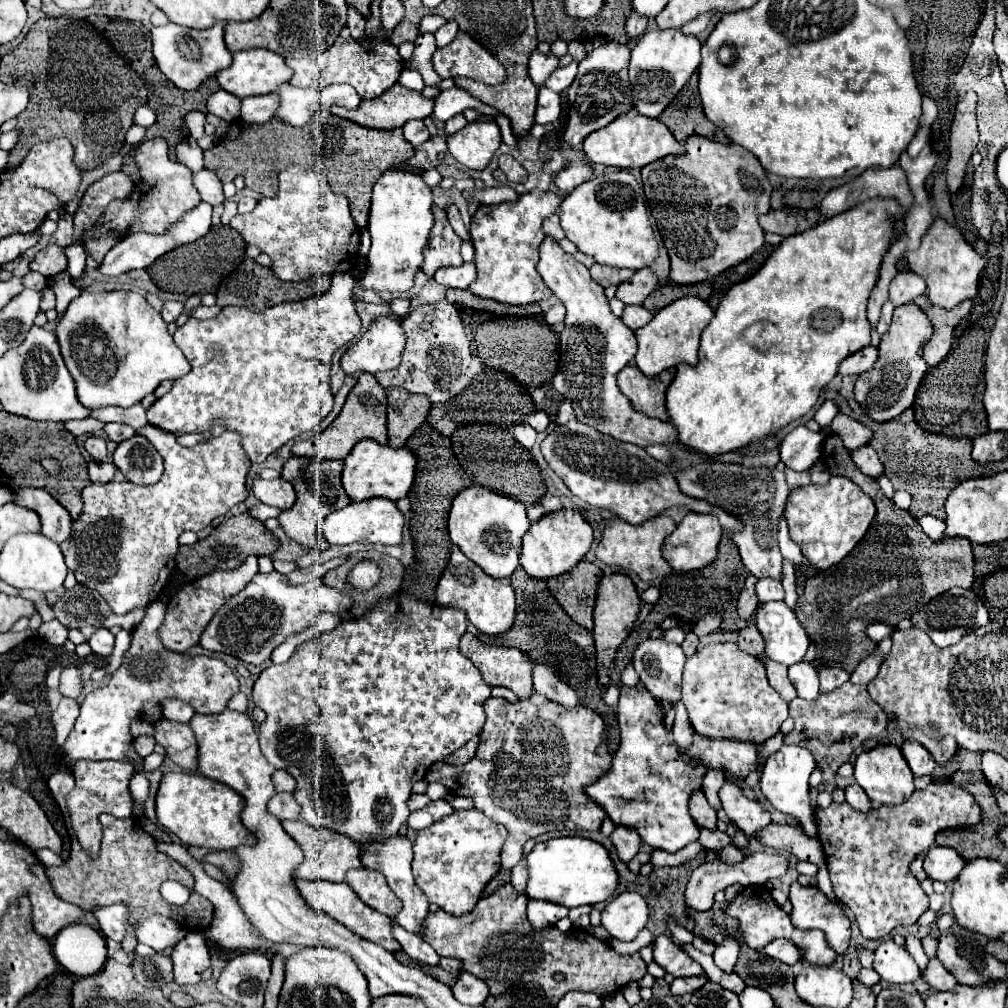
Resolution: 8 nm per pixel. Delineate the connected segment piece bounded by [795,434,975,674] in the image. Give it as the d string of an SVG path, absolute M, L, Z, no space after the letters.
M829 434L825 438L823 462L831 474L847 476L865 494L873 496L877 506L877 514L863 540L843 562L809 578L795 604L797 620L805 628L809 640L817 644L817 658L813 664L835 664L851 674L857 664L871 656L877 648L875 642L865 636L865 628L869 624L883 622L895 626L919 612L937 594L943 594L955 586L971 588L975 582L975 558L969 540L945 538L931 542L909 512L897 508L887 496L881 494L883 490L877 480L863 476L863 472L855 468L855 462L851 460L849 450L841 444L839 436Z

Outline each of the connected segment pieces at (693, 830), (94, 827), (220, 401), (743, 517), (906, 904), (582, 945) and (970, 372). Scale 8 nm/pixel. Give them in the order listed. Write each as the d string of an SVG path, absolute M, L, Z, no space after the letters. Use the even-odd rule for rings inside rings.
M639 682L637 686L621 688L619 704L617 704L617 722L621 728L621 746L613 756L611 770L601 776L597 782L585 788L587 796L597 802L601 808L605 808L607 816L613 820L615 826L629 826L635 828L645 844L651 848L659 848L665 852L677 852L689 842L695 842L699 838L699 830L695 820L689 814L689 796L693 790L701 788L703 776L711 768L719 770L729 770L741 778L745 778L749 772L757 770L757 746L755 744L743 744L735 740L713 740L713 738L703 738L695 734L693 738L693 748L689 752L679 752L675 748L671 732L665 730L663 726L663 716L659 710L657 700L647 692L647 688Z
M79 760L73 764L73 776L75 776L75 788L66 797L66 803L71 816L71 826L77 834L77 840L89 856L99 856L101 846L101 824L99 814L109 812L117 818L129 818L133 798L129 792L129 778L135 774L131 764L123 764L119 760L103 760L103 762L91 762L91 760Z
M345 272L335 274L331 288L315 298L277 304L265 312L225 306L221 314L209 320L189 318L173 338L189 360L191 372L175 380L173 390L149 408L149 424L171 434L203 434L211 430L213 420L221 418L227 430L241 436L241 446L247 458L255 464L265 462L269 454L279 450L291 438L313 430L333 408L333 394L329 386L331 356L335 350L349 344L361 330L361 318L357 316L351 300L353 286L353 274Z
M703 462L693 466L691 470L679 472L677 476L679 488L685 496L707 500L731 512L743 528L739 532L729 532L731 540L737 544L739 554L747 570L757 578L781 578L781 562L783 556L777 546L777 526L779 518L783 516L783 508L787 504L789 486L785 482L785 474L777 468L743 468L737 464L723 464L723 462Z
M933 780L925 790L915 790L911 798L897 806L881 806L867 814L857 812L847 802L831 804L829 808L817 808L817 826L819 826L819 842L825 850L829 876L835 888L837 898L851 908L861 928L861 934L871 940L879 940L887 936L897 926L917 924L919 916L929 908L927 894L919 886L919 880L909 872L909 864L921 852L935 846L935 834L945 828L957 826L975 826L981 820L979 804L959 786L951 784L951 780Z
M511 884L501 886L495 894L481 898L479 904L463 916L451 916L443 910L437 912L429 912L427 914L427 932L423 932L423 940L427 940L427 944L431 944L435 948L435 952L439 956L449 956L449 958L457 958L463 962L463 970L477 976L479 980L483 980L489 986L489 992L493 996L499 996L503 992L509 990L509 986L517 984L517 982L539 982L545 996L549 998L549 1002L553 1006L557 1006L557 1002L561 1000L563 994L567 994L569 990L579 990L579 992L593 992L601 998L619 992L623 986L627 986L631 980L639 980L647 974L647 966L641 960L639 954L629 954L629 956L621 956L617 954L609 944L597 940L593 934L585 932L585 930L575 930L575 932L559 932L555 926L545 928L545 930L533 930L529 920L527 920L527 896L515 892L515 888ZM561 972L565 976L563 982L555 982L553 974Z
M953 344L951 352L937 366L927 370L927 376L919 386L913 404L917 424L927 432L955 436L955 438L973 440L975 436L985 434L987 414L981 402L985 392L983 364L985 364L985 354L959 354L959 344Z

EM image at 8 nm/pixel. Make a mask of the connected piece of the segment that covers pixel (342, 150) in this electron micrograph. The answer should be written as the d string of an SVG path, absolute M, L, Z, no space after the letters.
M319 110L303 128L295 128L291 124L283 124L283 120L271 120L265 124L247 124L243 120L235 120L229 126L227 136L223 136L213 148L205 150L205 166L211 168L221 182L231 182L235 176L243 176L247 188L263 194L263 196L275 196L277 194L277 174L295 164L295 156L323 156L323 162L327 162L327 180L331 184L331 190L337 194L347 196L349 206L351 206L351 216L357 222L359 228L367 226L367 218L369 218L369 204L371 204L371 192L373 186L377 182L377 178L381 176L381 172L385 172L387 168L395 166L395 164L403 164L407 162L411 156L415 154L415 148L411 144L407 144L403 140L403 130L377 130L377 128L367 128L355 122L349 122L345 118L333 116L329 110Z

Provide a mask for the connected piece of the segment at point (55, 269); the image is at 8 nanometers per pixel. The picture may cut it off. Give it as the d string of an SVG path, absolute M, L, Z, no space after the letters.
M47 246L43 248L31 262L31 270L43 274L45 278L51 278L67 268L67 258L63 248L59 246Z

